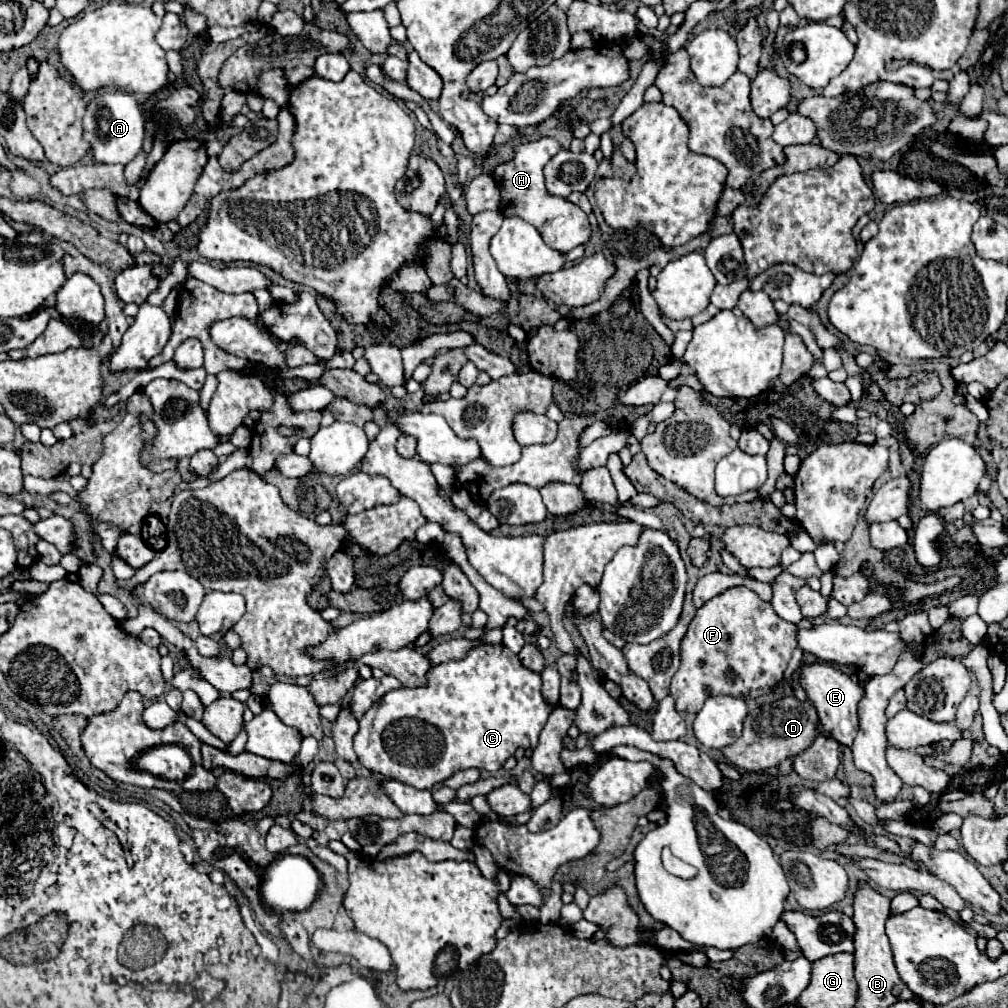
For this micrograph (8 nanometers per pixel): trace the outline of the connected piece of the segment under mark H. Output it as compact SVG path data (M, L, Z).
M541 137L531 143L521 143L513 151L513 159L497 165L491 173L491 177L497 181L497 185L501 189L501 209L499 211L503 213L503 217L521 217L523 221L527 221L541 233L543 241L551 249L567 253L573 247L589 241L591 227L589 227L587 215L577 205L573 205L571 201L567 201L563 197L551 195L545 187L543 167L547 165L547 161L553 155L557 155L559 149L561 149L561 145L553 137Z

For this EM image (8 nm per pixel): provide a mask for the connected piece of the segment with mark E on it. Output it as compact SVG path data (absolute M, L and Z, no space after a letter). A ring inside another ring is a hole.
M801 663L799 671L801 671L799 683L807 693L807 699L815 705L825 733L829 733L841 745L849 747L855 739L855 727L859 727L855 711L857 711L859 699L863 697L863 687L855 679L843 675L841 671L837 671L835 667L831 667L827 663L811 663L811 665Z

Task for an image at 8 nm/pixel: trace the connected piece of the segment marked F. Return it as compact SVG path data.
M737 585L729 587L721 595L709 599L697 609L687 633L681 639L681 665L671 679L671 697L675 697L675 707L679 713L697 713L705 699L711 695L733 695L749 697L751 691L761 687L773 687L783 679L783 671L795 651L795 625L781 619L771 603L763 601L755 591Z

